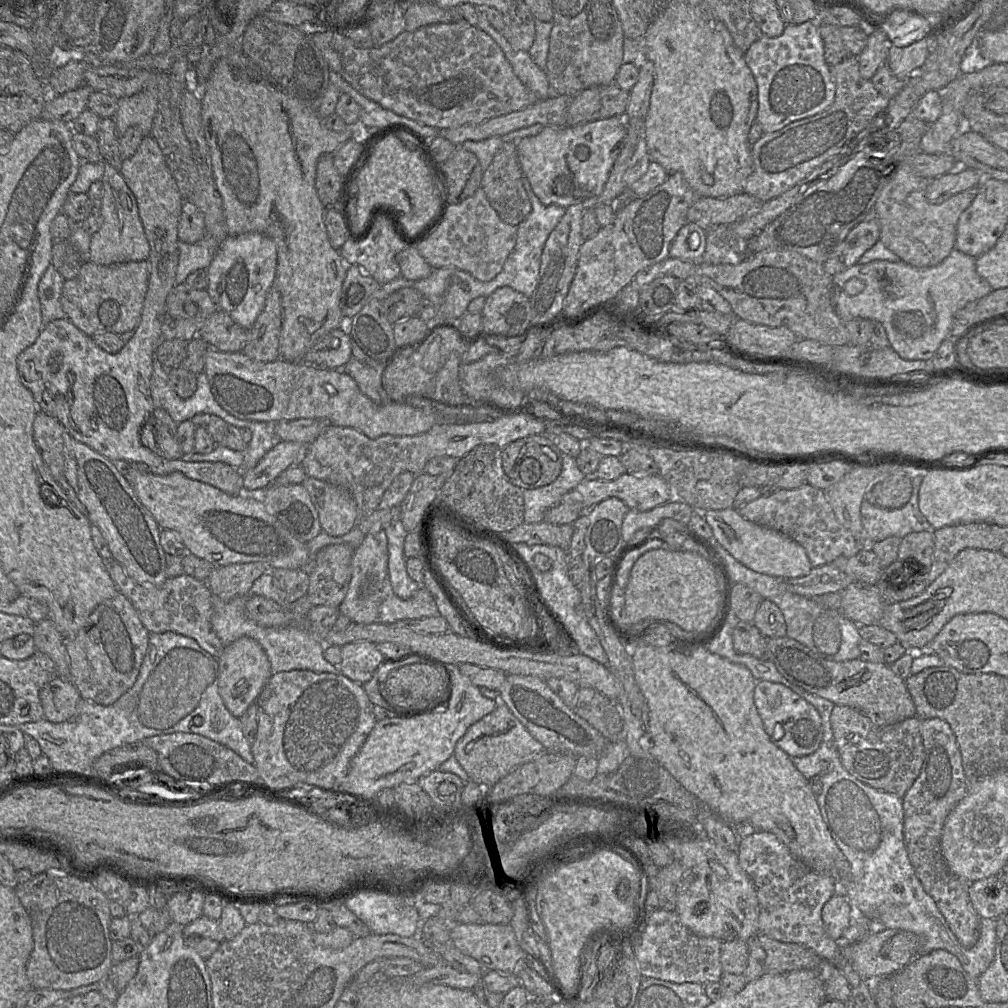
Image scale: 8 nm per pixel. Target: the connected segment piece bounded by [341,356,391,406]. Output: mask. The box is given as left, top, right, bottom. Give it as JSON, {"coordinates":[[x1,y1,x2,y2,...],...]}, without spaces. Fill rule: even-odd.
{"coordinates":[[351,357,341,369,357,383,360,391,378,406,385,406,391,402,382,386,382,371,360,363]]}

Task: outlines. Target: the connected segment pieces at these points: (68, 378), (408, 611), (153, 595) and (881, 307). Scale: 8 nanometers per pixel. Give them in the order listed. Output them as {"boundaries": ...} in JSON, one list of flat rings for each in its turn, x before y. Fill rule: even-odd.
{"boundaries":[[[152,136,143,138,136,153,122,161,119,172,136,198,139,217,150,247,147,259,150,264,150,278,136,332,119,352,110,354,98,347,92,337,83,333,68,318,53,320,43,326,36,341,19,354,17,367,20,380,32,393,38,410,56,418,71,437,89,446,107,459,127,463,143,463,150,473,159,476,181,472,190,479,209,484,226,494,241,494,244,492,241,469,236,469,223,462,188,462,183,459,163,459,155,454,156,440,154,440,153,433,151,433,152,430,149,427,145,428,145,424,151,419,155,408,151,397,150,380,154,354,163,340,161,328,167,316,167,297,175,286,179,260,177,247,178,223,184,200,175,179,167,167,161,148]],[[385,530,366,534,362,543,353,550,351,559,351,579,342,603,340,615,348,617,352,623,393,624,400,620,420,619,439,615,431,593,419,587,409,599,397,597,391,587,388,576,388,549]],[[114,560,105,563,106,570,119,590,137,611,143,626,149,633,173,632,194,639,199,646,218,660,224,646,211,625,211,592,203,581,188,575,168,578,159,586,146,586,136,583]],[[956,248,940,264,928,268,917,268,903,261,895,263,872,262,867,265,857,263,832,276,833,306,845,324,855,318,864,318,881,323,887,333,890,346,903,359,931,360,941,343,950,336,953,318,957,311,992,291,990,284,977,273,975,263,976,258],[853,278,863,281,864,289,856,295,849,295,845,286]]]}

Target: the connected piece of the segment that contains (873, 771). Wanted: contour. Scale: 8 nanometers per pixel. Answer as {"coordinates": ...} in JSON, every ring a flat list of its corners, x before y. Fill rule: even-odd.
{"coordinates":[[835,705,830,723,841,763,853,777,872,788,905,796,919,776,924,760,919,718,881,727,855,708]]}

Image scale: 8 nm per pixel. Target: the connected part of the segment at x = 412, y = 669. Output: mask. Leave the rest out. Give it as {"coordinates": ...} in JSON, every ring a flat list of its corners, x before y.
{"coordinates":[[411,663,391,671,379,689,389,705,404,710,424,709,445,697,447,677,439,666]]}

